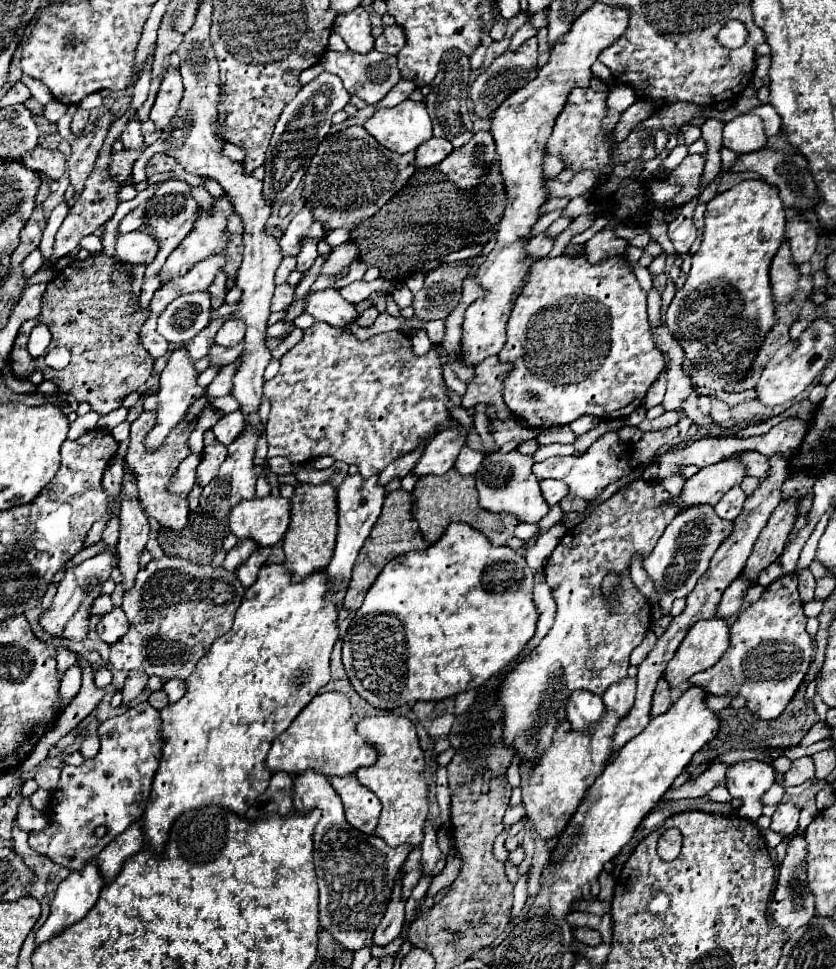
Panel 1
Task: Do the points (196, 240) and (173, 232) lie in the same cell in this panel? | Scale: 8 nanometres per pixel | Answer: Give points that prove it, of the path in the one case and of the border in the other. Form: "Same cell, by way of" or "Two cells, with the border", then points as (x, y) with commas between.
Two cells, with the border (161, 282), (161, 269), (164, 267), (168, 256), (194, 229), (199, 209)

